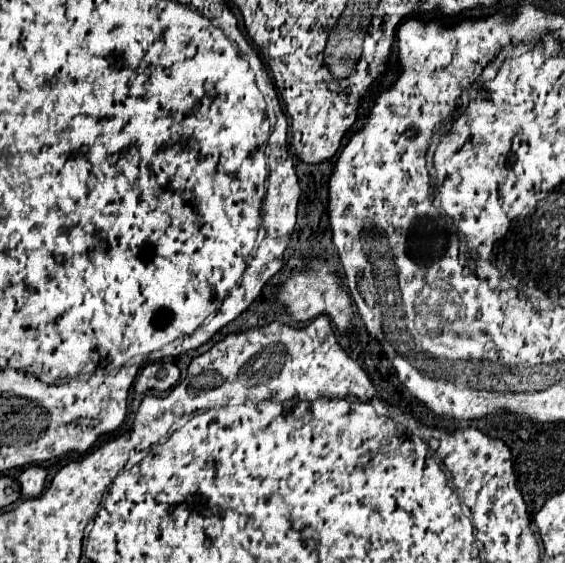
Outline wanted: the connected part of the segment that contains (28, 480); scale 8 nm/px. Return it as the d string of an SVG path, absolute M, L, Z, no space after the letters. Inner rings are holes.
M31 465L31 467L27 467L27 469L19 475L21 495L27 495L27 497L37 497L37 495L41 495L41 491L43 491L43 487L45 487L45 479L47 479L47 469L43 469L41 465Z

